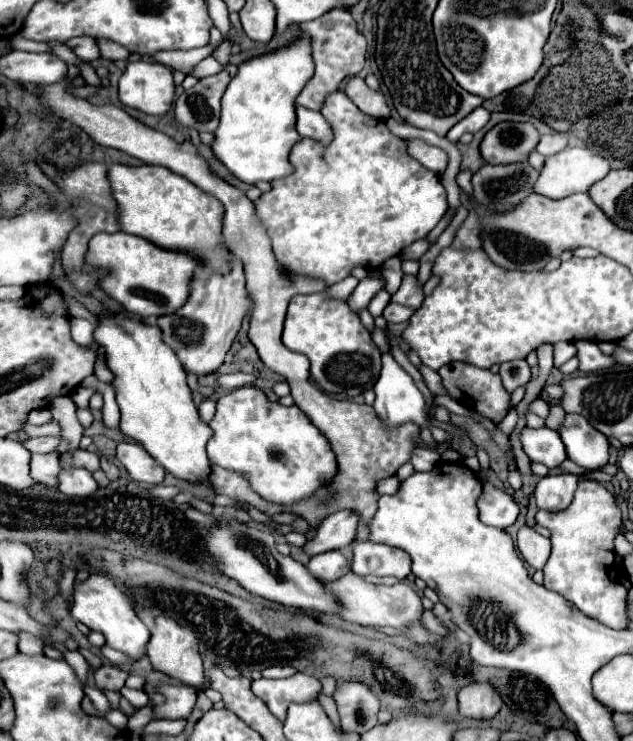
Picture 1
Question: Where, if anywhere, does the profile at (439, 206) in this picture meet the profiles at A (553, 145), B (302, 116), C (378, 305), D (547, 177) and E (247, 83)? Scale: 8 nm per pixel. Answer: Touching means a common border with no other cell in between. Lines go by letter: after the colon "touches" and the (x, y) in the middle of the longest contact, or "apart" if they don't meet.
A: apart
B: touches (329, 128)
C: apart
D: apart
E: touches (289, 162)

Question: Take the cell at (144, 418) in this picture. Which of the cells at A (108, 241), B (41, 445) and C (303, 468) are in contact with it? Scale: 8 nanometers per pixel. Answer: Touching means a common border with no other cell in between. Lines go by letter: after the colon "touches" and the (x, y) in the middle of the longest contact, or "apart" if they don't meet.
A: touches (141, 317)
B: apart
C: touches (207, 443)

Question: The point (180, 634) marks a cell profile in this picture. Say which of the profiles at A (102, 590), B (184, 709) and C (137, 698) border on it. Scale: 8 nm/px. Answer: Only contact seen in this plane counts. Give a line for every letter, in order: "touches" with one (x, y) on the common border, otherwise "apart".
A: touches (148, 640)
B: touches (189, 686)
C: apart

